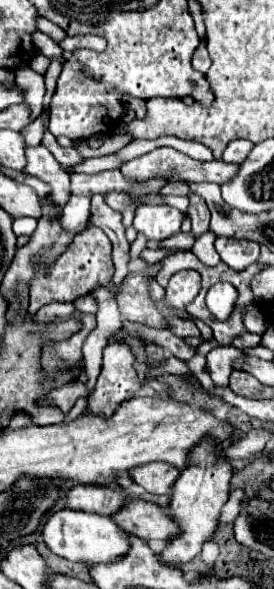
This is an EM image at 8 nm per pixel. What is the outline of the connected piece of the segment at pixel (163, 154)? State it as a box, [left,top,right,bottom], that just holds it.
[121,146,239,184]

